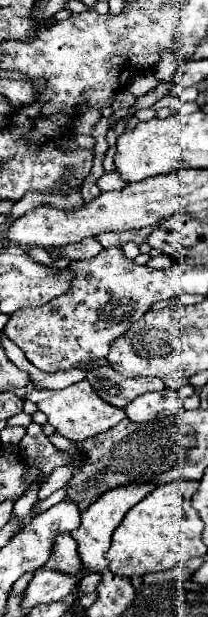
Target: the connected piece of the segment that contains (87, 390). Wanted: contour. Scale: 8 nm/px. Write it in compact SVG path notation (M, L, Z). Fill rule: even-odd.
M81 380L65 390L31 390L25 394L27 400L31 400L33 404L37 404L37 408L47 414L49 418L49 424L55 426L55 430L73 440L73 442L81 442L81 440L87 440L87 438L93 438L109 428L113 428L113 424L121 422L125 418L125 412L119 410L119 408L113 408L111 404L105 404L101 402L99 396L95 396L93 388L89 386L87 380Z

